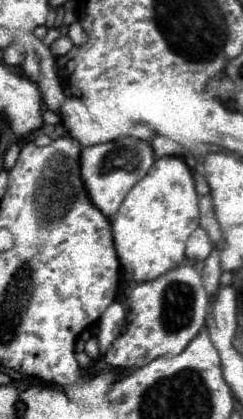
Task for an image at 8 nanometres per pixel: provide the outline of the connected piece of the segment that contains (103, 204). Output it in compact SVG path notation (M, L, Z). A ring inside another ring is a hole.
M119 137L117 141L109 141L103 145L91 145L85 147L81 153L81 177L85 181L85 187L89 191L89 197L93 205L107 217L111 219L117 211L119 205L123 203L123 197L131 191L131 187L141 181L151 165L155 163L153 149L147 141L135 139L135 137Z

